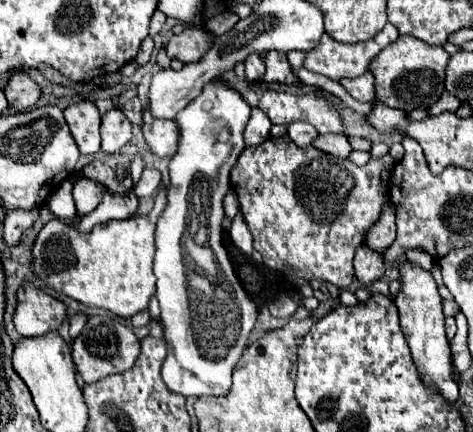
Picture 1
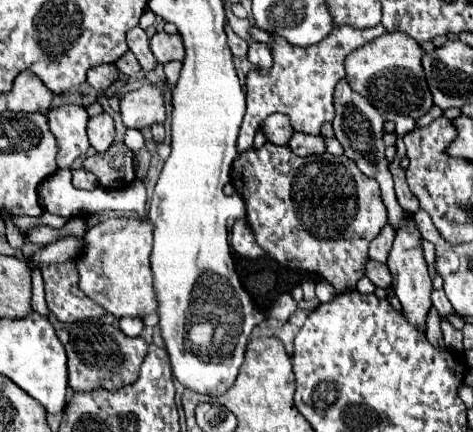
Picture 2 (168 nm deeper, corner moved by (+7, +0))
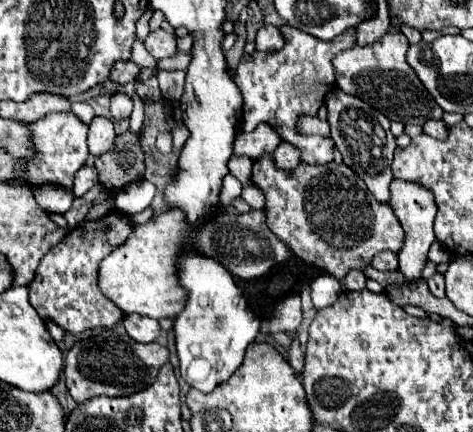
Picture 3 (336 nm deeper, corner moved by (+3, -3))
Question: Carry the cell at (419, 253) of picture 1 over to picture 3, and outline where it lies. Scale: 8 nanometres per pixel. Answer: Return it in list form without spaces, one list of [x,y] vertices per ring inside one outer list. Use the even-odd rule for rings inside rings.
[[[333,88],[325,96],[325,106],[329,112],[329,126],[331,126],[331,138],[337,146],[337,150],[343,154],[343,162],[353,168],[361,180],[367,184],[369,192],[379,200],[389,200],[389,182],[393,180],[391,174],[391,162],[393,162],[393,150],[395,150],[395,138],[389,130],[389,120],[377,112],[375,108],[369,108],[361,98],[349,96],[341,92],[339,88]]]

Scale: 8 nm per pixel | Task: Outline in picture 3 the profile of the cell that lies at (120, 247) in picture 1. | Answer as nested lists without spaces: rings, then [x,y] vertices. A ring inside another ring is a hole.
[[[167,210],[153,216],[147,224],[135,226],[129,240],[101,262],[99,288],[125,314],[137,312],[157,320],[177,318],[187,300],[187,290],[177,276],[177,260],[187,248],[227,264],[227,270],[241,280],[257,280],[273,266],[293,256],[291,248],[269,230],[263,210],[251,210],[249,214],[217,210],[217,214],[211,216],[211,222],[201,222],[199,226],[189,224],[181,210]]]

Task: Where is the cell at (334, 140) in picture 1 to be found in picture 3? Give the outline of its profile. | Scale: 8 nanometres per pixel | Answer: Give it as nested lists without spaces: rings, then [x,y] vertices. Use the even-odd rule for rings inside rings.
[[[281,142],[271,156],[273,156],[275,166],[281,170],[297,168],[301,162],[301,160],[297,160],[297,148],[291,148],[291,144],[285,144],[285,142]]]

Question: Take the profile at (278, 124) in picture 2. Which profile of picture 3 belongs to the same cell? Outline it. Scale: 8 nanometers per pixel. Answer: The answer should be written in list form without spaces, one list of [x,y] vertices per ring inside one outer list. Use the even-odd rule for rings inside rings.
[[[259,124],[253,132],[239,130],[233,142],[233,152],[237,156],[249,156],[251,160],[257,160],[261,154],[271,154],[273,148],[277,148],[281,140],[277,140],[277,134],[267,124]]]

